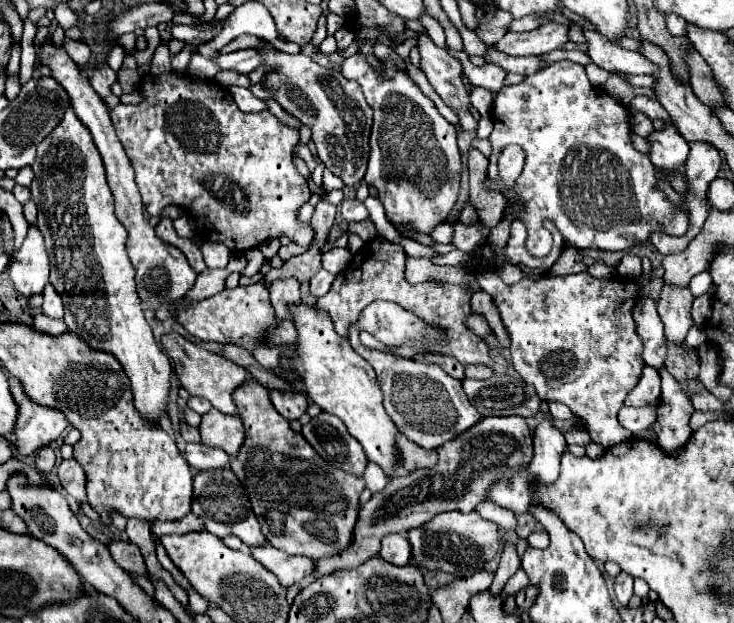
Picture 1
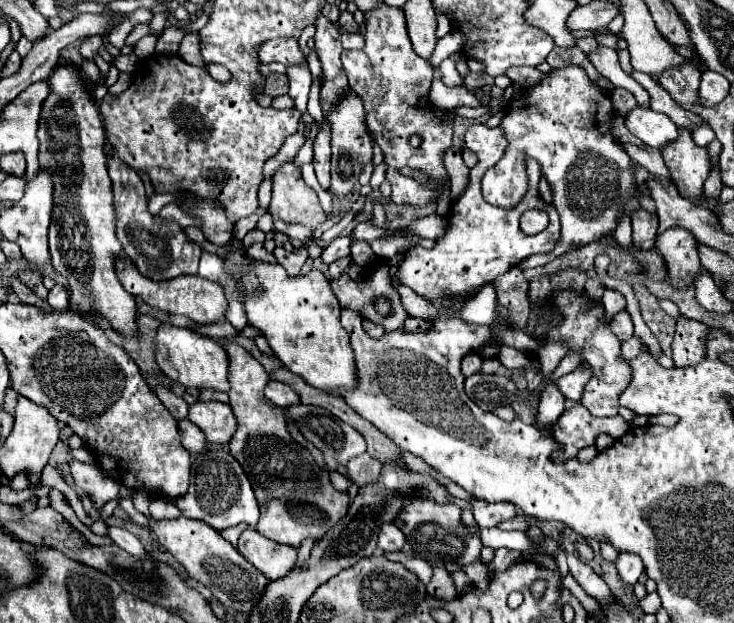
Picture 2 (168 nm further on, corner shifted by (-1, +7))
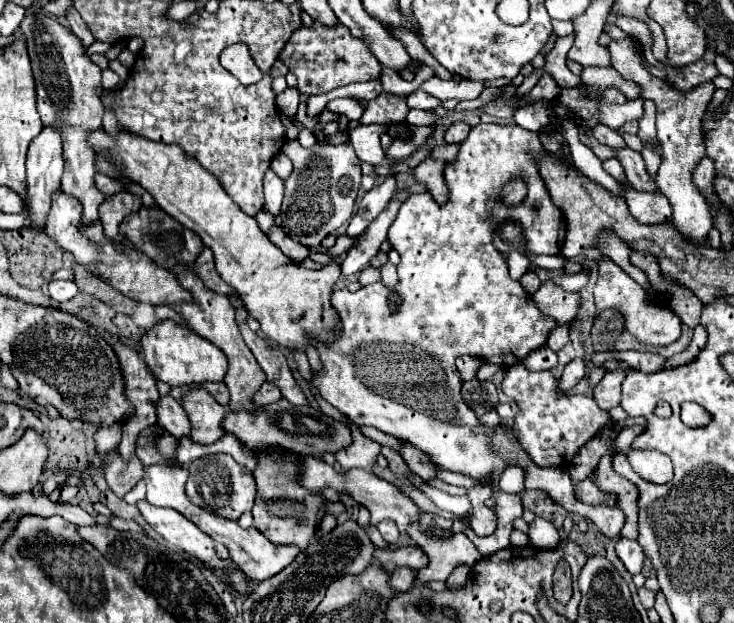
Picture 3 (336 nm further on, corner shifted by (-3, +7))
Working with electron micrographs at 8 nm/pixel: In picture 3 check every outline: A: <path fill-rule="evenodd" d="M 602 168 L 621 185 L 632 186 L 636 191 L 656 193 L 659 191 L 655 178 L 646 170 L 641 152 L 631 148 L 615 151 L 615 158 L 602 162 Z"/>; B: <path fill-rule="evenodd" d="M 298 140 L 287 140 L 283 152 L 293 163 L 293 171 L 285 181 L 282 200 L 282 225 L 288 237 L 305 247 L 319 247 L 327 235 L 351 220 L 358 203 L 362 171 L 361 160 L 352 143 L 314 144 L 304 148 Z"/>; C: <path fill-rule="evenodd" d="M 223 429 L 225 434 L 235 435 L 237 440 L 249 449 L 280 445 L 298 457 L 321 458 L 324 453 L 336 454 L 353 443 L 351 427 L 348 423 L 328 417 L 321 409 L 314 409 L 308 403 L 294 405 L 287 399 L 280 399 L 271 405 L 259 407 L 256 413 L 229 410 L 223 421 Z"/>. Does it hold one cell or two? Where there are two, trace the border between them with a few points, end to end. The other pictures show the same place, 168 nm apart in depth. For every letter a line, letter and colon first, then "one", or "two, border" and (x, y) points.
A: two, border (615, 156), (623, 167), (629, 184)
B: one
C: one

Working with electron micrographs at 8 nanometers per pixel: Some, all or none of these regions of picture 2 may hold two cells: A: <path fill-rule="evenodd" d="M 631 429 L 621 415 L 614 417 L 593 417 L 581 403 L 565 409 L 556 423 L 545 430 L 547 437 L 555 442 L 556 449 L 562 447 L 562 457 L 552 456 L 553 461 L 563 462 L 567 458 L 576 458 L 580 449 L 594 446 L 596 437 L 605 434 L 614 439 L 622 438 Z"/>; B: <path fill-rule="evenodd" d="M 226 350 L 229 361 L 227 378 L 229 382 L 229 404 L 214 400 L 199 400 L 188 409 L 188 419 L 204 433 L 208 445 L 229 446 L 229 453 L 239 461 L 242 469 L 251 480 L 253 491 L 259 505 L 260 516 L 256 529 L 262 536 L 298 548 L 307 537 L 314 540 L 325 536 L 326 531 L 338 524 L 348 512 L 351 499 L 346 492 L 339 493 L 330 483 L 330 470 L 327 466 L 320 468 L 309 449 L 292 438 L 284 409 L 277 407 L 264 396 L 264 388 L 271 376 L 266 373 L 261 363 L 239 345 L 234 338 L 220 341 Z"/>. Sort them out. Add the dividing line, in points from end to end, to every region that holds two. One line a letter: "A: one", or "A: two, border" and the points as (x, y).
A: one
B: two, border (229, 403), (235, 418), (236, 428), (227, 445)

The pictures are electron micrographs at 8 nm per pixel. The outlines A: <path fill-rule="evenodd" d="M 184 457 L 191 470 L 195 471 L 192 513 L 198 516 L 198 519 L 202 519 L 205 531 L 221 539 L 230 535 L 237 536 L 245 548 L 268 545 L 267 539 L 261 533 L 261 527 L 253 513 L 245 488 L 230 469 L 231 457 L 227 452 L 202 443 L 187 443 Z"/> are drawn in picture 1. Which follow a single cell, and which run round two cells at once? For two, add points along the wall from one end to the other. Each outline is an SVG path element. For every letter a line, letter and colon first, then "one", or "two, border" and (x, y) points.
A: two, border (229, 468), (223, 467), (195, 472)

